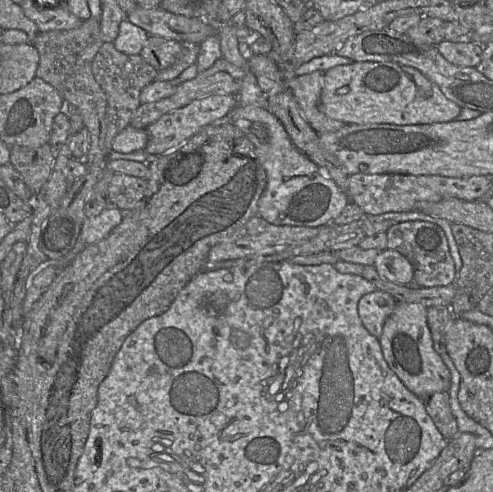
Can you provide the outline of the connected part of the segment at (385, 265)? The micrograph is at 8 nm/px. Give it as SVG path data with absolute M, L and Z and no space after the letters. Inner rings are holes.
M386 249L378 254L374 268L380 278L398 285L409 285L413 282L413 267L399 252Z

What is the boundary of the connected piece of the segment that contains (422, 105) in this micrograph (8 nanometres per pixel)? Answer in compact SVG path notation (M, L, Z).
M356 62L339 65L324 73L320 110L329 118L346 124L387 123L397 125L432 124L457 118L461 107L449 100L441 89L419 70L395 62Z

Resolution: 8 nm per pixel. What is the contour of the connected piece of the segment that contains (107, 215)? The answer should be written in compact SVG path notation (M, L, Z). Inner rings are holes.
M109 205L98 216L85 217L78 240L85 245L101 241L121 223L123 214L119 208Z

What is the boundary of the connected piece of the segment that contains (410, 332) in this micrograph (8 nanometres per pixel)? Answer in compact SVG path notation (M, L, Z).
M397 302L392 314L386 319L383 330L378 338L383 357L390 369L399 380L419 398L436 392L448 392L451 384L451 375L444 364L442 357L433 349L433 341L427 324L427 308L418 303Z

